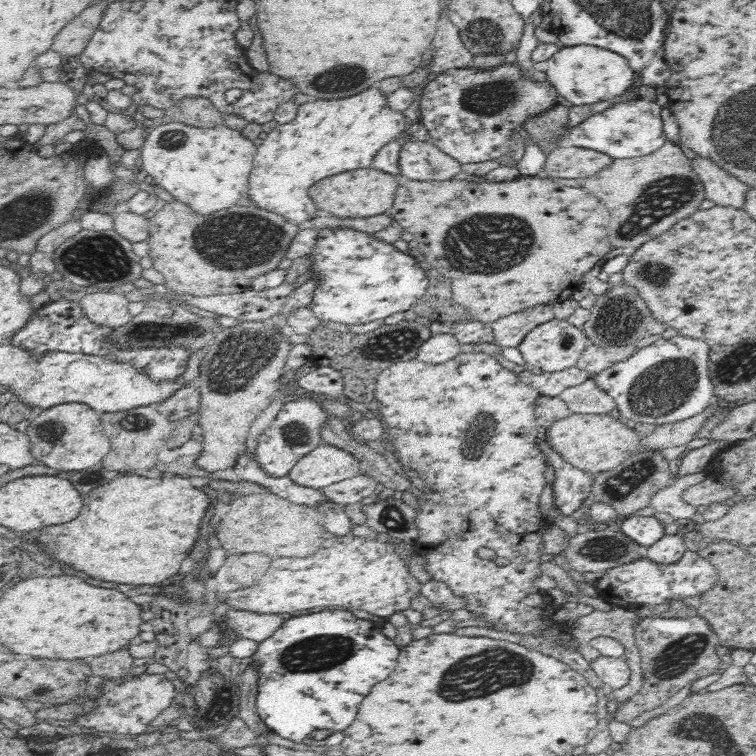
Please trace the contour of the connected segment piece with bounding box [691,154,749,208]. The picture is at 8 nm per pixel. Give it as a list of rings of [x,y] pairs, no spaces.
[[[695,155],[691,158],[694,172],[705,185],[706,198],[717,205],[740,208],[745,203],[745,193],[749,187],[736,176],[725,171],[712,158]]]

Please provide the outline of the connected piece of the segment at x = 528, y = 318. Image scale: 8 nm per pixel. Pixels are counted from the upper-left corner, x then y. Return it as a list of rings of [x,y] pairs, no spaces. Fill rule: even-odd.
[[[550,304],[534,306],[522,312],[504,316],[491,324],[495,343],[502,347],[518,347],[536,326],[554,319]]]

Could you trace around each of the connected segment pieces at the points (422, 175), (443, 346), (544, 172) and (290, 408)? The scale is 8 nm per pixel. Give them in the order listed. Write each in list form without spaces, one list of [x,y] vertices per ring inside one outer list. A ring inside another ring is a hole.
[[[412,140],[401,145],[398,166],[404,180],[446,181],[460,172],[460,163],[430,141]]]
[[[450,334],[431,335],[417,350],[420,361],[428,363],[444,363],[463,352],[462,345],[458,344],[456,337]]]
[[[556,147],[546,154],[538,177],[577,178],[585,180],[606,168],[613,158],[597,150],[580,147]]]
[[[298,400],[284,404],[282,411],[276,416],[267,429],[255,440],[256,463],[260,471],[270,478],[287,476],[291,469],[316,446],[324,444],[320,438],[320,430],[326,422],[328,414],[319,405],[310,400]]]

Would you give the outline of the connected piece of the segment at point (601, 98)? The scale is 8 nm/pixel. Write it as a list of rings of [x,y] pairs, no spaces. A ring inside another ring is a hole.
[[[589,45],[562,46],[548,62],[547,82],[572,105],[592,105],[620,98],[634,88],[636,81],[635,72],[627,60],[604,48]]]

